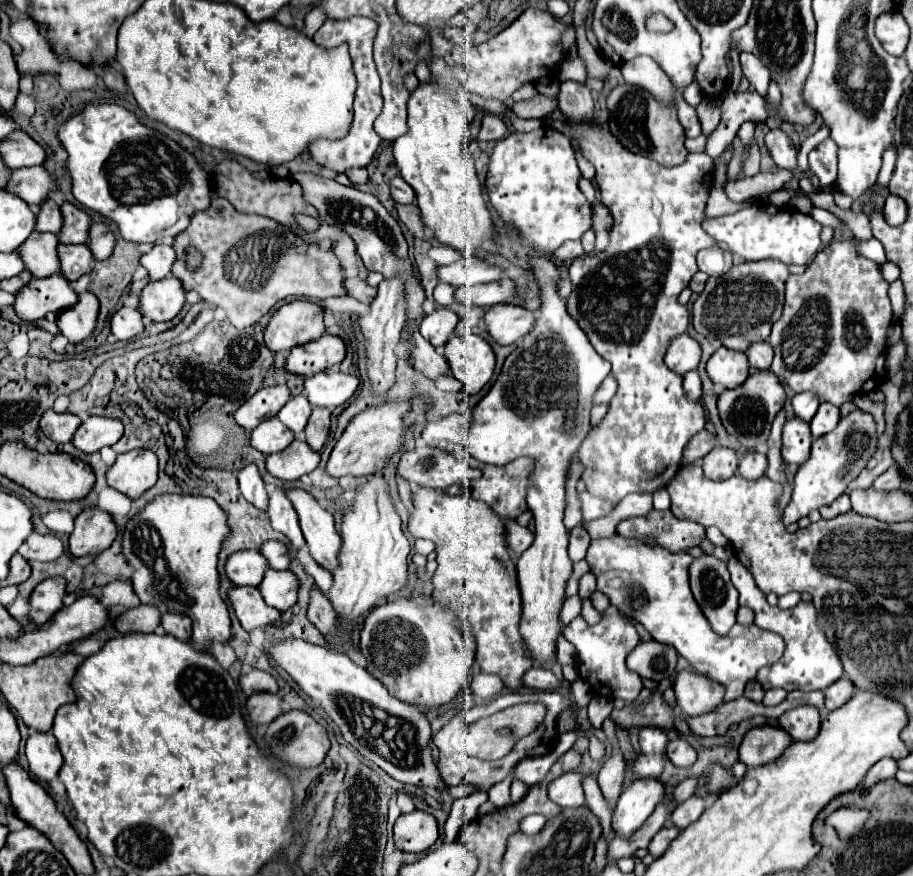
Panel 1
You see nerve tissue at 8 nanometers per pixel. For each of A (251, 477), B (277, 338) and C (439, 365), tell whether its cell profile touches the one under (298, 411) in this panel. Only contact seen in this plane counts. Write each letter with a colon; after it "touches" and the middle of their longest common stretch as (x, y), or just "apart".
A: apart
B: apart
C: apart

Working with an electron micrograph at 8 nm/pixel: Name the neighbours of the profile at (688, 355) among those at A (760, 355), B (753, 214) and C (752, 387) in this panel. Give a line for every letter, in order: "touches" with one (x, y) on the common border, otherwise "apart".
A: apart
B: apart
C: apart

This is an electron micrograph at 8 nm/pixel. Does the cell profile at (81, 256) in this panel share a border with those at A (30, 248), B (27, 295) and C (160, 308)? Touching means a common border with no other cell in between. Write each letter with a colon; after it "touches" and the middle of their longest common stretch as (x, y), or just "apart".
A: touches (59, 257)
B: touches (65, 277)
C: apart

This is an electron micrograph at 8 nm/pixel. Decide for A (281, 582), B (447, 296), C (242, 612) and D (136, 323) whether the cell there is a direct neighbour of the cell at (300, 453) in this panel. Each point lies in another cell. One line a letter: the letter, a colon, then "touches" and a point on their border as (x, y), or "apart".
A: apart
B: apart
C: apart
D: apart

